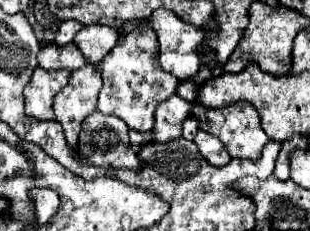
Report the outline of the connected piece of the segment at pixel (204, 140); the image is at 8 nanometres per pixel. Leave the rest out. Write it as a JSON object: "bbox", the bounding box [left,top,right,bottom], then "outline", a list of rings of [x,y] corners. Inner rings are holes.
{"bbox":[195,129,231,167],"outline":[[[203,129],[197,131],[195,145],[199,147],[199,151],[203,153],[203,157],[205,157],[213,167],[225,167],[225,165],[231,161],[231,157],[229,157],[225,145],[223,145],[215,135],[211,135],[211,133],[203,131]]]}

